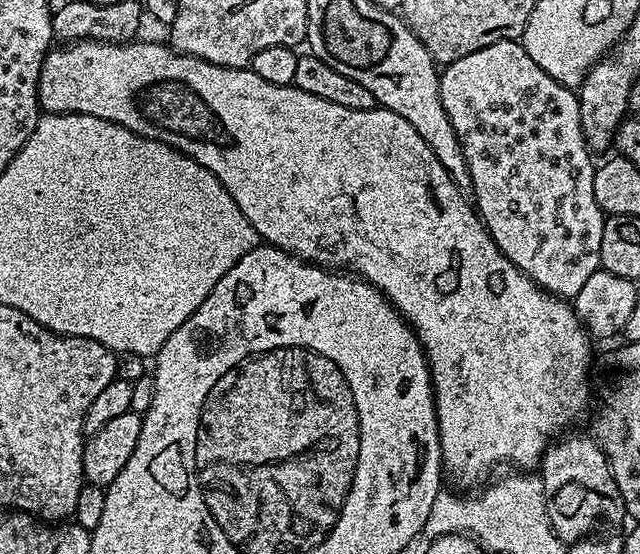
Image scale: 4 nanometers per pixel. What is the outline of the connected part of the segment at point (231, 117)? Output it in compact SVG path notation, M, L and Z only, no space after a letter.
M79 40L68 46L57 46L61 48L54 47L45 55L45 61L41 64L41 77L37 87L38 105L46 113L78 112L114 120L119 126L135 134L173 145L183 155L191 156L195 162L199 162L219 178L227 194L235 198L239 210L243 210L264 243L282 248L284 252L290 252L300 260L308 260L320 268L344 270L375 285L413 327L413 333L425 350L429 373L433 376L433 396L437 402L441 462L448 475L450 472L455 479L465 480L469 487L466 489L473 490L484 485L490 479L489 471L500 464L518 464L521 467L518 469L521 470L536 469L554 441L564 433L561 431L571 427L584 414L585 407L589 404L589 331L581 323L568 299L544 292L530 276L520 272L503 255L485 229L481 217L477 215L476 207L470 201L469 204L465 201L468 200L466 193L459 190L443 162L435 158L435 150L431 150L431 146L427 146L427 142L419 138L419 130L415 130L415 126L411 126L407 118L399 118L399 114L380 106L371 110L347 110L347 106L335 106L335 102L315 98L315 94L307 94L288 84L275 86L271 82L263 82L263 78L259 78L259 74L249 68L219 66L194 56L182 56L165 42L148 44L147 41L140 40L123 44L109 44L106 40Z

